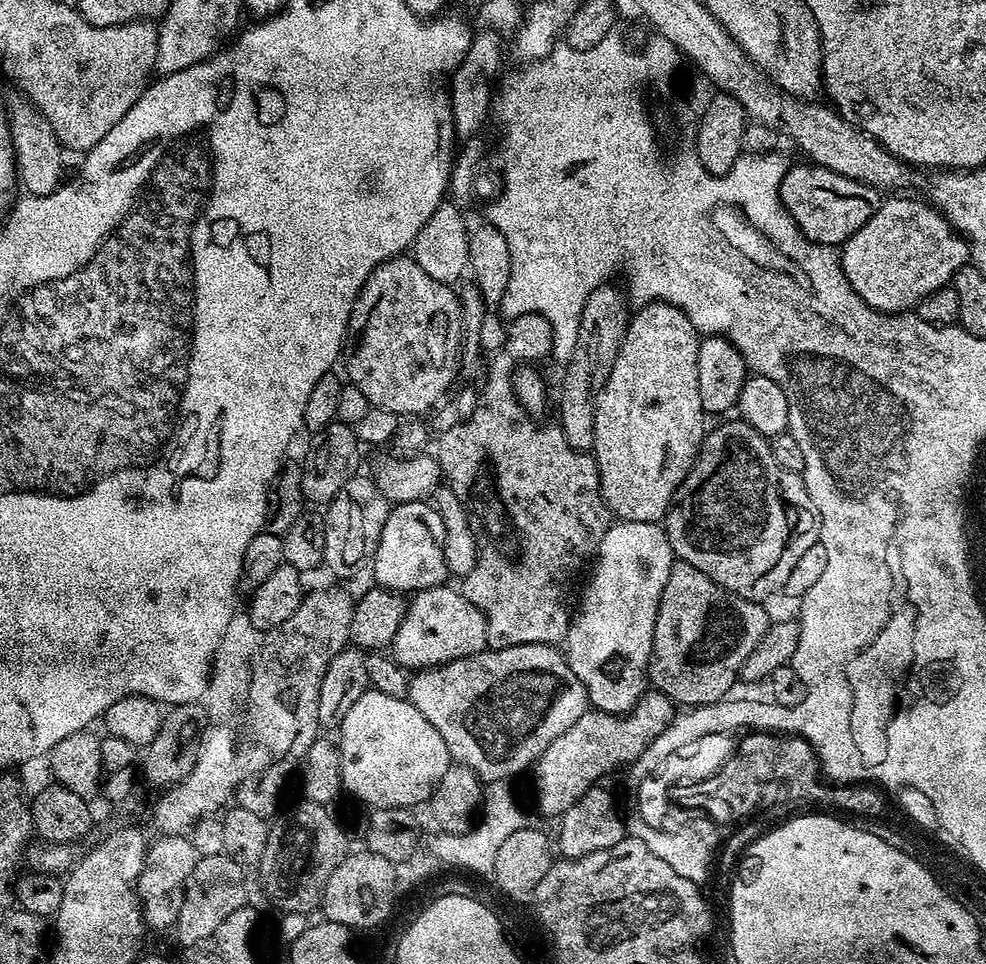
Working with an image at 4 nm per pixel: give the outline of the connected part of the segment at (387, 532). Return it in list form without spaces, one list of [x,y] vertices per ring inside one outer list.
[[[411,500],[395,505],[388,513],[386,526],[382,526],[378,550],[370,561],[375,583],[401,594],[415,594],[427,588],[441,587],[445,583],[444,576],[449,575],[444,562],[445,536],[442,519],[431,503]]]

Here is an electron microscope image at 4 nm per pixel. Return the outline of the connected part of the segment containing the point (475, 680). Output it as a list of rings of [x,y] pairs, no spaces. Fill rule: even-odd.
[[[515,644],[509,648],[493,648],[473,656],[452,660],[448,664],[440,664],[436,668],[413,671],[406,684],[406,698],[420,711],[422,718],[426,718],[426,722],[430,722],[430,726],[434,726],[434,730],[438,730],[438,734],[442,734],[442,742],[446,742],[449,757],[455,763],[465,764],[467,768],[474,770],[484,782],[508,782],[511,781],[511,776],[516,776],[519,772],[527,773],[535,765],[542,750],[546,746],[550,746],[550,742],[554,742],[554,738],[558,738],[558,734],[570,730],[570,726],[574,726],[574,722],[578,722],[578,718],[582,718],[582,714],[589,711],[590,708],[586,690],[582,686],[582,682],[578,682],[574,670],[570,670],[568,657],[559,647],[551,644]]]

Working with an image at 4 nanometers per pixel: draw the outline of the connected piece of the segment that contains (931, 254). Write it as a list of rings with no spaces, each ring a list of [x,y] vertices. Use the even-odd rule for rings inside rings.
[[[896,194],[893,200],[885,199],[875,214],[850,237],[844,241],[840,252],[840,265],[850,286],[871,308],[889,314],[904,314],[915,309],[916,305],[930,294],[947,288],[952,283],[959,268],[970,260],[967,239],[957,232],[941,212],[923,199],[911,200],[908,194]]]

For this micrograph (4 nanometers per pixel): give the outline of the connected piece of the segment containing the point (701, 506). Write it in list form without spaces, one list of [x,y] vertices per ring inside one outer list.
[[[739,418],[718,425],[705,435],[696,461],[676,489],[672,507],[662,521],[677,561],[694,566],[697,572],[706,574],[714,585],[724,590],[756,584],[760,572],[764,572],[764,576],[768,576],[768,580],[764,580],[764,592],[767,593],[768,588],[784,576],[784,556],[796,556],[800,544],[808,544],[808,536],[812,536],[812,530],[817,526],[816,509],[808,497],[803,475],[778,470],[771,443]]]

